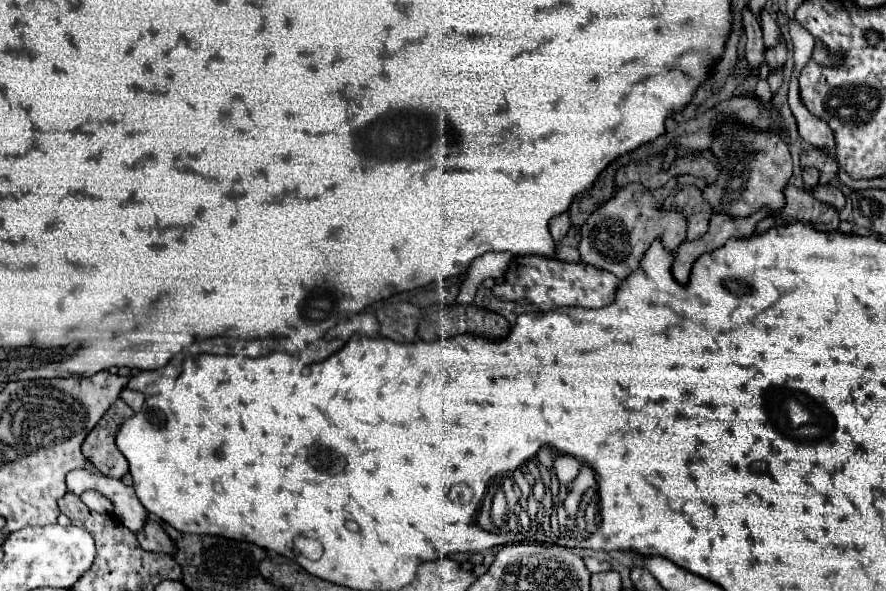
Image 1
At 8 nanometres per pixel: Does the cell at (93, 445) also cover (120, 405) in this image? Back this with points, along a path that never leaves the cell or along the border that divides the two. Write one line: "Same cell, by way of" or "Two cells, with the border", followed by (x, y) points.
Same cell, by way of (97, 443)

